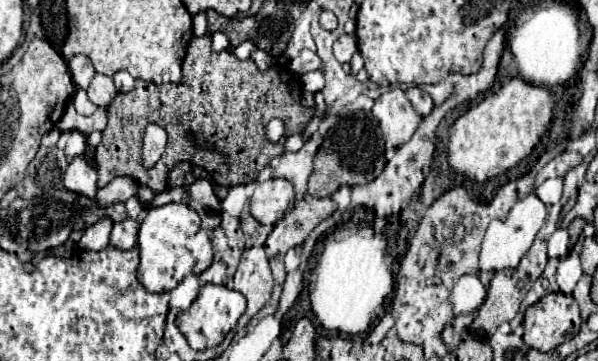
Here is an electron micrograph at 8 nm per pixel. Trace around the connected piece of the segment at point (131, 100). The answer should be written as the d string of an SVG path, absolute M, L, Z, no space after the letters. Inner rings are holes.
M210 33L204 37L192 37L182 63L180 83L156 85L156 83L136 79L134 89L128 93L118 93L112 105L108 107L108 125L102 131L102 141L96 147L96 155L94 155L96 167L98 167L98 187L108 185L118 175L126 175L136 179L140 185L148 185L154 193L162 193L166 187L166 171L180 161L188 161L204 167L214 177L214 181L224 187L256 181L260 171L274 157L280 157L284 153L282 141L270 143L266 139L268 121L274 117L282 119L286 127L286 137L290 137L294 133L300 133L314 117L314 109L304 107L300 99L302 99L300 79L288 67L272 65L268 71L260 71L254 61L240 61L230 49L220 53L212 51ZM148 123L162 123L168 131L168 147L152 169L142 167L142 135Z

